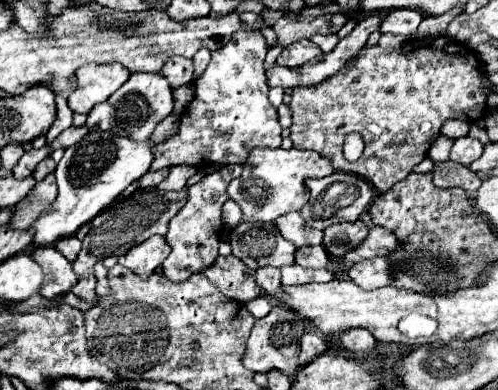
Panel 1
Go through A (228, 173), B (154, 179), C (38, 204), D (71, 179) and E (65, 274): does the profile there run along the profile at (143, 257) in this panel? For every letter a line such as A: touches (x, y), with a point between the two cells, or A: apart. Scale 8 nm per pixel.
A: touches (170, 249)
B: apart
C: apart
D: apart
E: apart

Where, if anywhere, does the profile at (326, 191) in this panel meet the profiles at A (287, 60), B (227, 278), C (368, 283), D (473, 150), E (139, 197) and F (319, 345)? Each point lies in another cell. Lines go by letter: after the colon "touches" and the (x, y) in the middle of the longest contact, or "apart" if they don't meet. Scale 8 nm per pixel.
A: apart
B: apart
C: apart
D: apart
E: apart
F: apart

